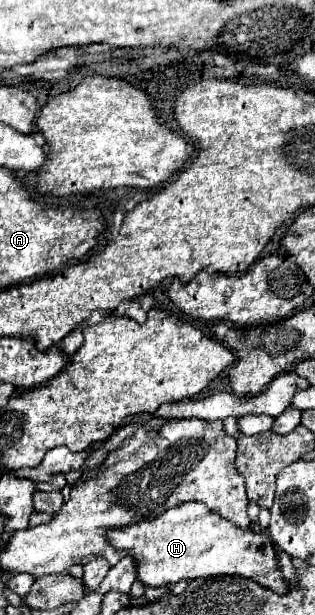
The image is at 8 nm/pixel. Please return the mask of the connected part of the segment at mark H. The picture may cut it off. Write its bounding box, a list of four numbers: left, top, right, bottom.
[106,503,288,593]

